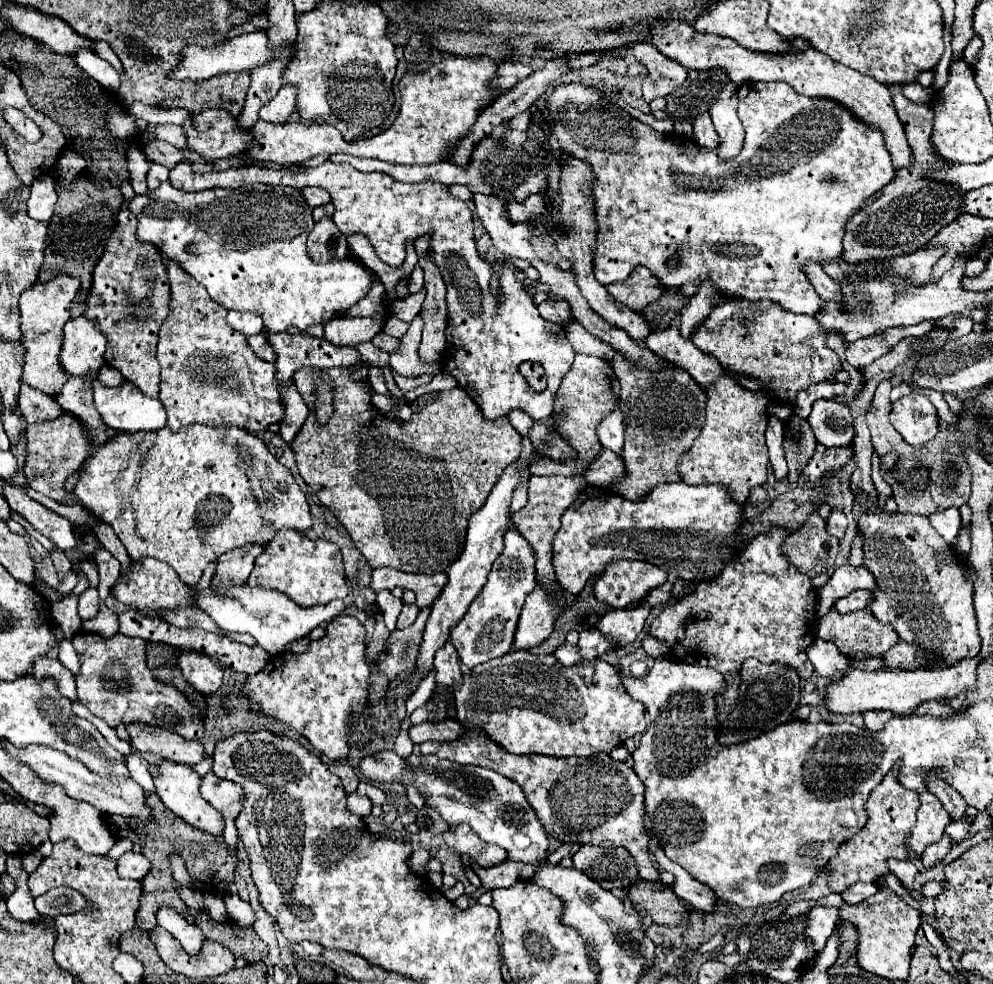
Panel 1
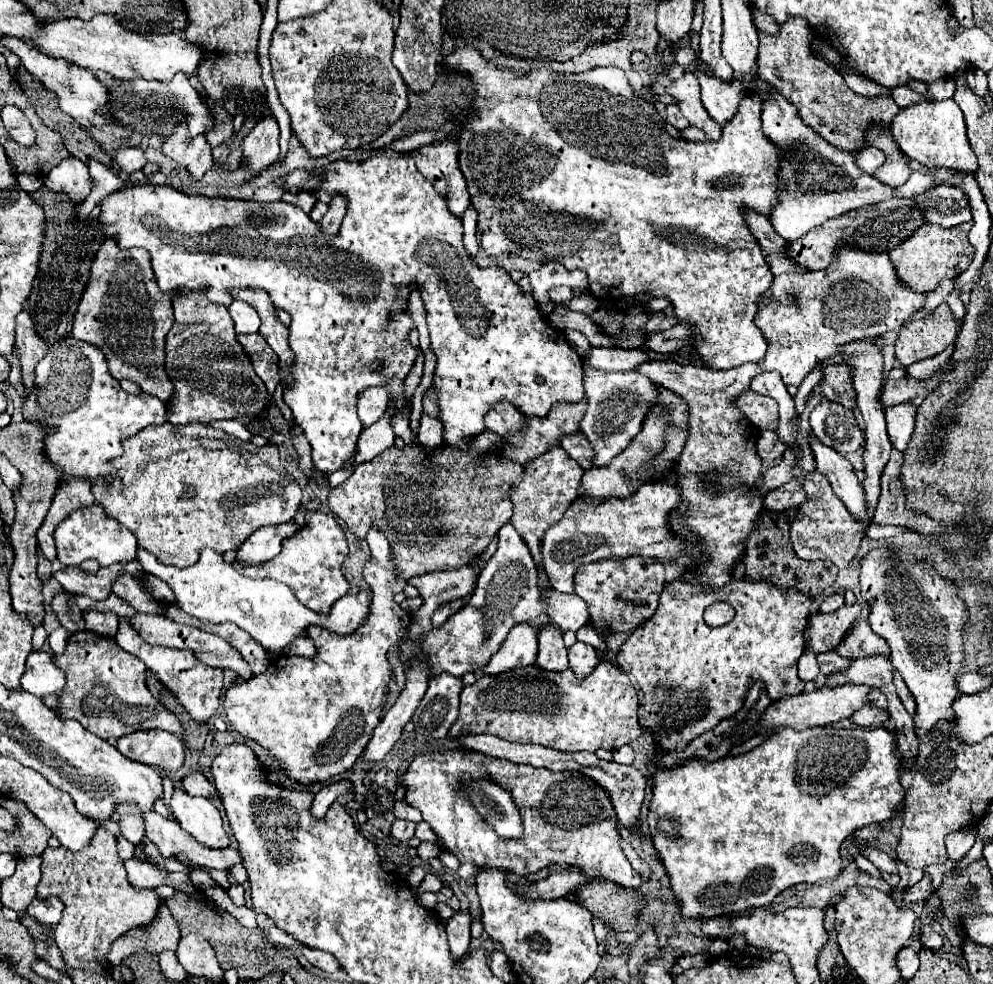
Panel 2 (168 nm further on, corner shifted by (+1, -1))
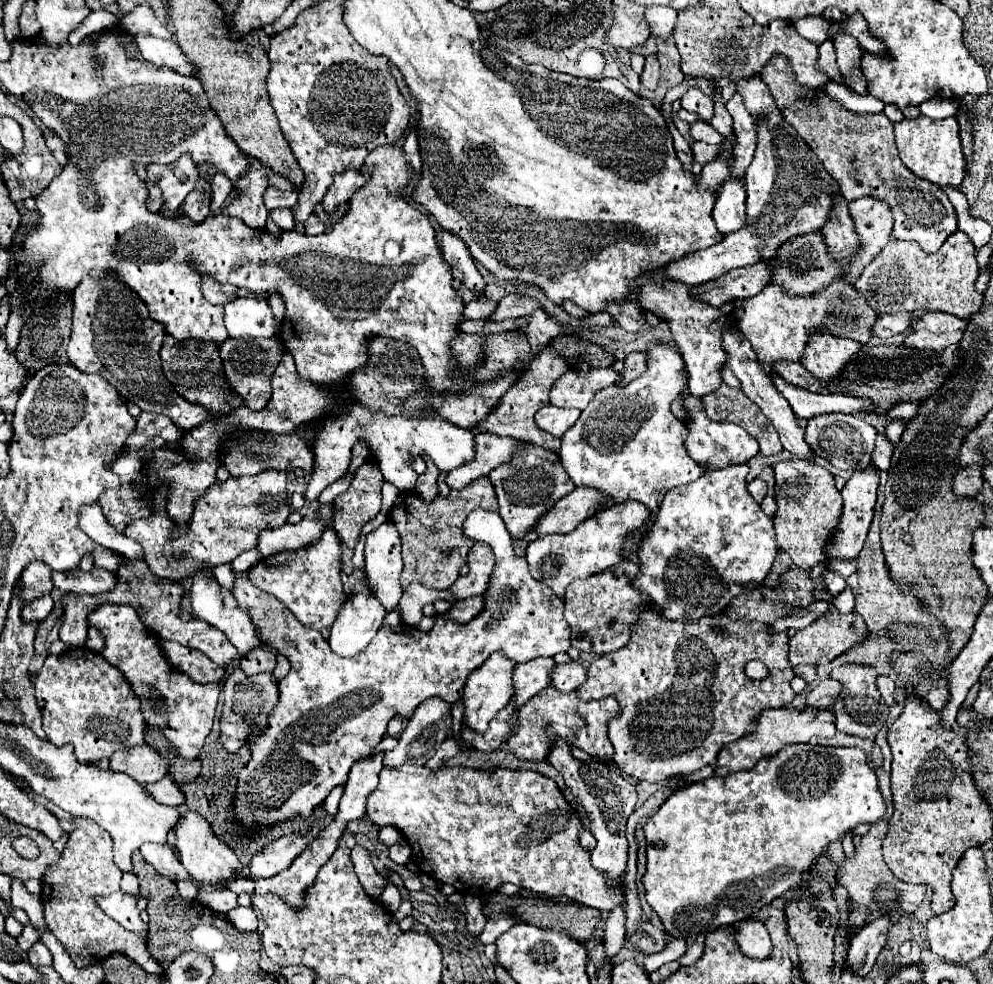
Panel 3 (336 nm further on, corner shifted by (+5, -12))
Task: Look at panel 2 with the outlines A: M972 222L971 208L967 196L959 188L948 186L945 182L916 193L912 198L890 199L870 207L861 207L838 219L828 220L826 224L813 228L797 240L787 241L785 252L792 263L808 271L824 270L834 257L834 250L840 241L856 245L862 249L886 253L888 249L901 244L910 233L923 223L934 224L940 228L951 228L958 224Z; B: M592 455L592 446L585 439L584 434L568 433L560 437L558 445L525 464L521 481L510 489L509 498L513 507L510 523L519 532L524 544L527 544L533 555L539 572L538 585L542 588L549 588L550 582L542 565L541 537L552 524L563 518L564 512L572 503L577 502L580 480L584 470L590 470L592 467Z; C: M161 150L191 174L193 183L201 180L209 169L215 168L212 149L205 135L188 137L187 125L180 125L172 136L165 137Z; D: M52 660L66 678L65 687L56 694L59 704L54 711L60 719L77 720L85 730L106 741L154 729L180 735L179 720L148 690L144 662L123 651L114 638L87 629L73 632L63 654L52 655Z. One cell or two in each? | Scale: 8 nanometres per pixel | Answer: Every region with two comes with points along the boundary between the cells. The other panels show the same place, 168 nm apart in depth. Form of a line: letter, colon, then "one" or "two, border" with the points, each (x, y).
A: two, border (912, 198), (911, 200), (925, 222)
B: two, border (557, 445), (574, 459), (583, 470)
C: one
D: one

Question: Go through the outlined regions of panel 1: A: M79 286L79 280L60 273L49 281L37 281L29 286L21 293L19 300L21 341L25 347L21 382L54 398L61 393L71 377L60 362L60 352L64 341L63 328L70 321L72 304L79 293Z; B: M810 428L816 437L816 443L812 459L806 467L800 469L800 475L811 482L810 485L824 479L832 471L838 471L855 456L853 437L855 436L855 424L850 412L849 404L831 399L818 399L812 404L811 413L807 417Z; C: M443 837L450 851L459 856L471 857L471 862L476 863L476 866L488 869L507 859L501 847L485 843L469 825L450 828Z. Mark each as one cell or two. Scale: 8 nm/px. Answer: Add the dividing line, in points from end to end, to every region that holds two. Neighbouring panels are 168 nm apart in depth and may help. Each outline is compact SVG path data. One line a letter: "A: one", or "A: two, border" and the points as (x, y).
A: one
B: two, border (817, 443), (820, 442), (827, 447), (852, 444)
C: one

